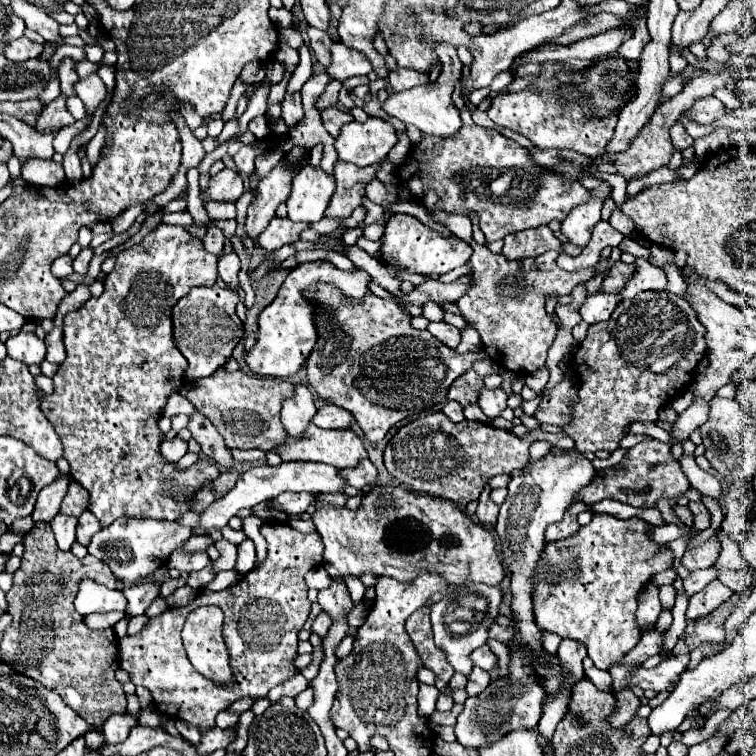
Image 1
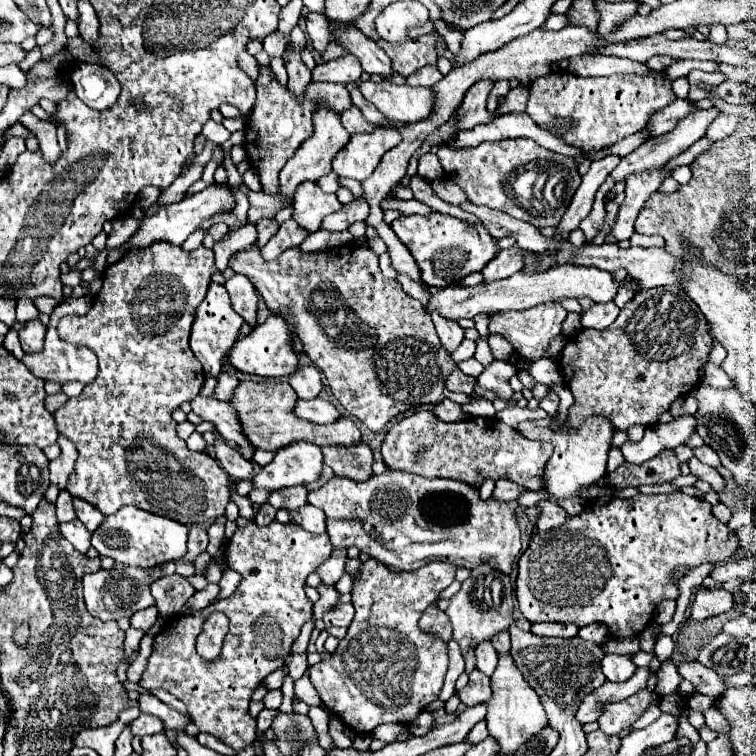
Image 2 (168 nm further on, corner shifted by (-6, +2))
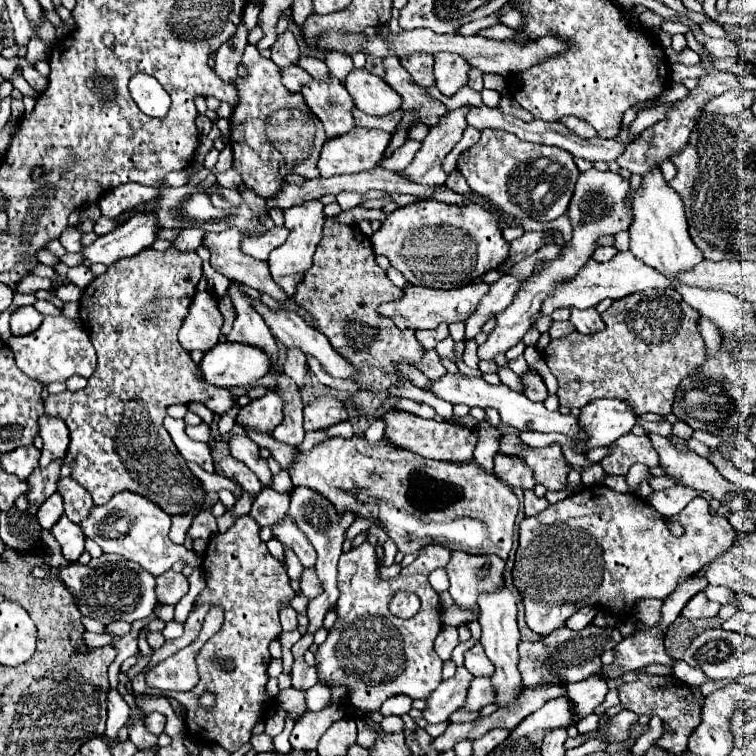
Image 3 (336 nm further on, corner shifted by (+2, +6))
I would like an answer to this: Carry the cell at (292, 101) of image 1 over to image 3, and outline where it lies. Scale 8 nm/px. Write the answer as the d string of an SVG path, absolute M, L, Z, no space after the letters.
M286 29L284 33L278 35L278 41L272 45L272 61L278 65L278 67L290 67L290 65L296 65L300 57L300 47L298 47L298 41L294 37L294 33L290 29Z

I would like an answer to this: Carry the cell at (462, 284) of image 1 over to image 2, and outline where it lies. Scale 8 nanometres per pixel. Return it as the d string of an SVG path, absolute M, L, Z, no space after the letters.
M512 247L512 249L502 249L484 269L484 281L496 281L496 279L504 279L510 277L512 273L520 271L524 267L522 263L522 249L520 247Z

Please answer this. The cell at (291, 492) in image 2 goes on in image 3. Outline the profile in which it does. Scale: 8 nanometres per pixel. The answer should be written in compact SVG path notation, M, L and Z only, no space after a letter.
M282 469L276 477L274 477L274 483L272 483L272 489L274 491L280 491L280 493L284 493L284 491L288 491L288 489L292 489L292 481L290 481L290 475Z

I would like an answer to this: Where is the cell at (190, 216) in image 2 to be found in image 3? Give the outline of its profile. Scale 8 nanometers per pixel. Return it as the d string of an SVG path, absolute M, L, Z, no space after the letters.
M134 213L128 223L98 237L92 245L82 247L82 265L112 265L120 259L134 257L156 241L156 233L158 225L152 213Z

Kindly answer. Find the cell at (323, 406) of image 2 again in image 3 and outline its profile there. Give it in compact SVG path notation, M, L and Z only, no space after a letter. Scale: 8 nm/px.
M270 391L264 397L252 401L246 407L240 407L234 421L244 429L256 429L260 433L272 433L276 425L284 419L284 401L278 393Z

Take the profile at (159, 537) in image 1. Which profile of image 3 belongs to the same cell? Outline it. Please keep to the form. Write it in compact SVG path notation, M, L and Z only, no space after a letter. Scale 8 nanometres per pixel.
M120 491L106 505L94 505L88 519L84 519L80 527L86 537L94 539L102 547L104 553L116 553L130 561L136 561L154 577L172 569L172 565L178 561L192 569L200 567L198 555L192 549L186 549L184 545L174 545L168 539L170 531L168 513L164 513L158 505L152 505L152 501L136 493Z

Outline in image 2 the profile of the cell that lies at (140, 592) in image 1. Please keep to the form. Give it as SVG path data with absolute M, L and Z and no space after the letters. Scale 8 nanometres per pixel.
M152 605L152 609L142 609L140 613L132 615L132 617L130 617L130 625L136 627L136 629L146 631L146 629L150 629L150 627L154 625L156 617L158 617L158 609Z

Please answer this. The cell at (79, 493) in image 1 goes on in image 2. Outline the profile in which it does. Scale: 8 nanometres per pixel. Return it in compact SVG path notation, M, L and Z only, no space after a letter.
M60 491L58 501L56 501L56 515L58 515L60 523L76 519L76 513L74 513L74 507L72 507L72 495L68 491Z

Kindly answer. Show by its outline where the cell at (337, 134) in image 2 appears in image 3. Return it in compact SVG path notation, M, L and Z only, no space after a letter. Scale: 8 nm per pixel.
M330 77L328 81L310 79L308 85L304 85L302 95L308 107L316 113L316 117L320 117L328 137L350 131L354 127L352 117L354 103L340 79L336 77Z

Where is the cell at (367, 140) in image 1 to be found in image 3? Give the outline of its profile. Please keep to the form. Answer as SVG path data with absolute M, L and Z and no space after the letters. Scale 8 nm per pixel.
M354 127L348 133L330 137L322 147L318 169L322 177L338 173L360 173L376 167L390 143L386 131Z

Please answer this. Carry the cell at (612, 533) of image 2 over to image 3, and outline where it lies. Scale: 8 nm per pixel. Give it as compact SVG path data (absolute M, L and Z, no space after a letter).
M590 485L582 491L548 505L536 517L524 517L520 521L520 545L516 551L516 565L512 569L514 585L518 587L524 611L526 625L540 637L552 633L566 625L566 619L574 615L580 607L604 607L618 617L632 615L634 603L638 599L666 599L676 583L684 577L690 577L724 553L736 539L736 531L726 517L712 515L708 501L704 497L692 499L676 517L686 529L682 537L674 537L668 529L668 517L660 515L648 501L636 493L616 493L606 485Z

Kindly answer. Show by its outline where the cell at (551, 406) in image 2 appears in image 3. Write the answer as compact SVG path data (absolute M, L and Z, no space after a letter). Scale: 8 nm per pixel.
M528 369L528 373L524 373L524 375L520 377L520 381L522 381L522 385L524 385L524 395L526 395L528 399L547 398L546 385L544 385L544 381L542 381L542 377L540 377L538 373L534 373L534 371Z

